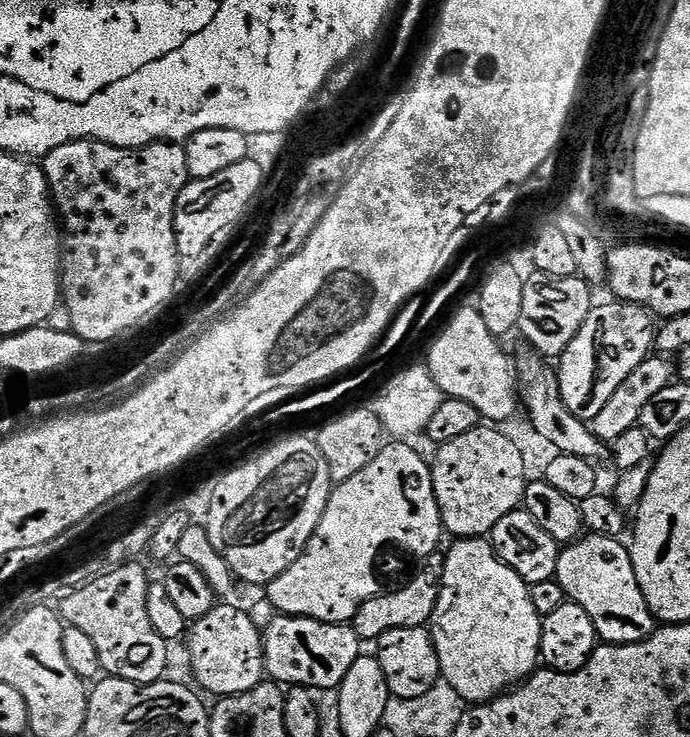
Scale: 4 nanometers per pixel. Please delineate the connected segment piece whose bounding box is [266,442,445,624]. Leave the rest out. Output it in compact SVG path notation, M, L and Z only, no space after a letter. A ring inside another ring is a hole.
M388 442L385 443L383 450L378 454L378 458L374 458L374 462L370 462L370 466L366 466L366 470L354 474L354 478L350 478L346 482L335 485L332 489L332 497L328 499L326 510L322 514L322 518L318 522L318 526L314 530L314 534L310 538L310 542L304 548L304 553L300 555L292 563L292 565L282 574L278 574L278 578L274 578L266 586L268 592L268 600L276 607L275 611L281 616L305 616L306 618L314 618L322 622L330 622L331 624L347 624L351 622L358 614L358 610L370 598L375 596L385 596L391 592L397 592L407 586L416 575L418 569L427 561L428 557L437 551L436 548L440 544L440 536L445 535L444 523L440 517L438 510L438 502L434 494L434 482L432 481L432 470L427 459L423 460L408 442Z

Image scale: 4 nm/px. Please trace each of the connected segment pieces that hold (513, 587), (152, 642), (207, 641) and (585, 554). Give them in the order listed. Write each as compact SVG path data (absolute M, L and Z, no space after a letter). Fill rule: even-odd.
M460 538L444 556L444 577L436 609L430 621L432 641L438 650L440 675L465 702L483 704L519 685L537 671L540 658L542 617L534 610L532 589L506 562L496 557L491 543L484 538Z
M125 563L93 575L87 582L73 587L67 593L69 596L61 602L58 612L67 627L82 630L94 641L100 667L108 676L116 676L119 680L129 680L135 684L155 684L157 680L164 679L167 643L160 637L158 630L150 626L150 614L146 614L146 594L150 577L144 573L140 564L142 563Z
M232 602L217 603L215 608L206 614L206 618L195 621L191 625L190 635L186 643L190 656L193 659L193 674L195 683L201 684L208 692L213 692L213 697L223 698L225 696L237 696L246 690L254 690L265 679L264 670L264 637L261 625L256 625L246 613L234 605Z
M581 535L579 540L563 545L560 549L558 566L554 579L560 583L565 597L571 603L582 606L586 614L590 614L590 622L594 622L597 637L605 644L637 644L650 638L658 627L658 621L652 615L650 606L638 586L638 578L634 574L632 553L627 547L620 545L615 536Z

